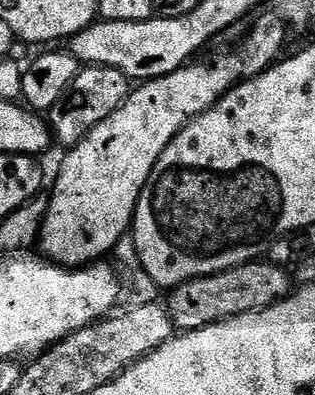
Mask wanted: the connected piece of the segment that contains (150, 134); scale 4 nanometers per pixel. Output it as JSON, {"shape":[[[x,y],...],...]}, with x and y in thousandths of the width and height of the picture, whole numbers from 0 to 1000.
{"shape":[[[876,51],[867,53],[822,56],[819,63],[781,89],[778,106],[771,106],[743,134],[702,134],[692,144],[670,147],[667,154],[632,157],[635,152],[629,152],[622,159],[590,165],[581,175],[562,175],[549,185],[498,195],[486,205],[438,213],[368,281],[352,291],[340,291],[340,301],[327,301],[327,311],[305,316],[305,322],[298,322],[257,359],[229,370],[229,375],[210,385],[219,390],[210,392],[206,410],[197,413],[194,430],[181,438],[181,461],[168,468],[168,478],[181,491],[165,491],[165,496],[156,499],[156,522],[149,524],[143,554],[130,570],[124,603],[124,628],[130,625],[133,635],[146,641],[133,643],[140,643],[165,668],[197,676],[267,676],[286,666],[317,663],[324,653],[330,653],[321,651],[330,641],[346,646],[362,638],[381,600],[390,597],[390,592],[413,587],[422,567],[422,537],[435,529],[435,506],[454,484],[454,473],[467,463],[467,453],[479,443],[479,433],[492,423],[492,413],[505,413],[505,392],[517,392],[517,382],[530,382],[530,372],[549,359],[556,342],[568,342],[575,324],[600,314],[600,309],[616,306],[635,286],[657,284],[657,278],[667,276],[708,238],[765,213],[768,205],[794,195],[816,195],[835,180],[848,180],[879,162],[886,147],[895,142],[892,122],[905,114],[905,81],[911,81],[911,73],[902,61],[883,58]]]}

